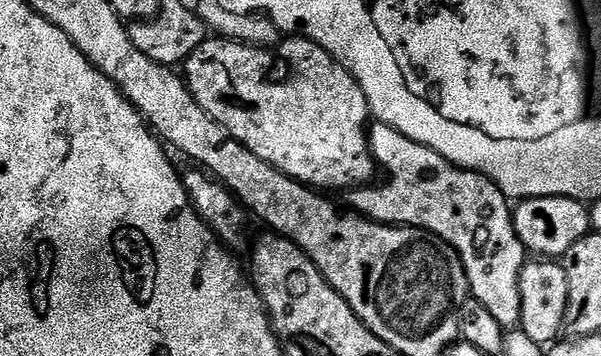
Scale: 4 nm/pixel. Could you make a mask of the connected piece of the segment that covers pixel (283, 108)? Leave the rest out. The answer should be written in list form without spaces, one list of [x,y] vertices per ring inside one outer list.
[[[212,36],[183,63],[182,74],[196,103],[218,120],[229,139],[241,142],[286,176],[321,192],[348,192],[369,185],[377,177],[378,163],[368,142],[370,111],[366,96],[354,76],[334,61],[320,42],[288,36],[276,45],[253,45]]]

